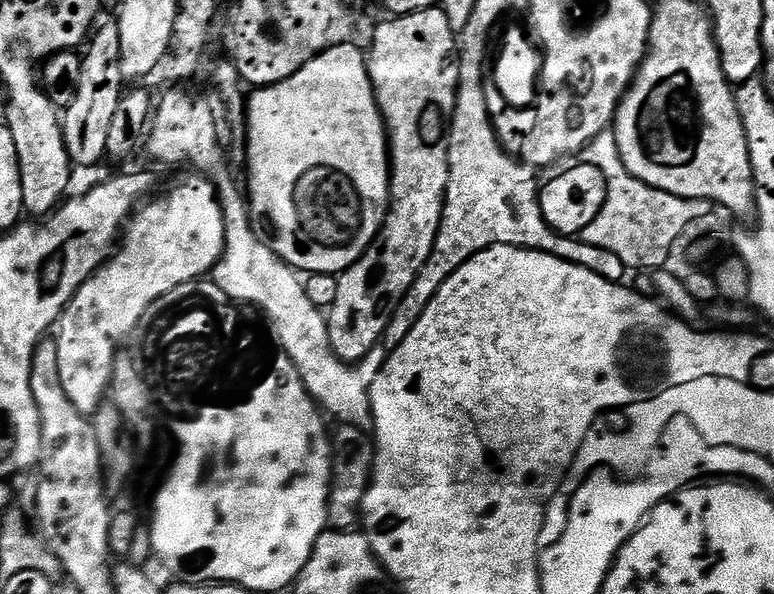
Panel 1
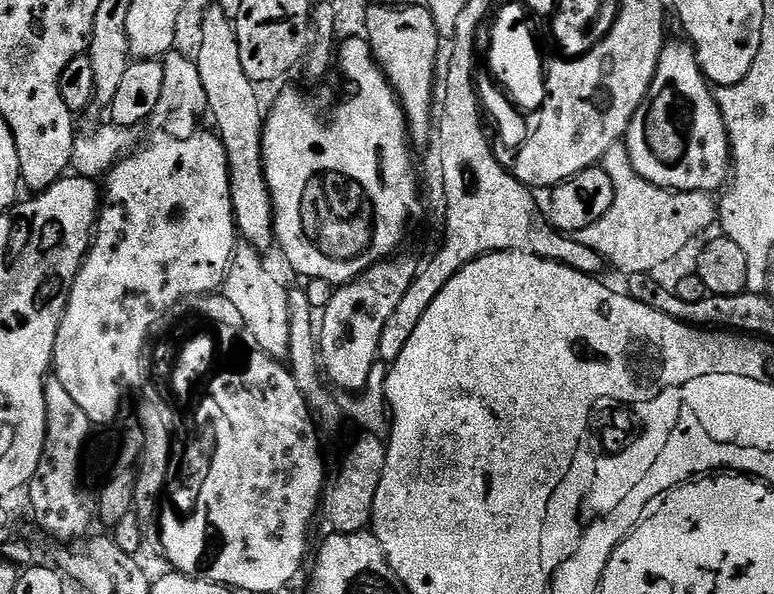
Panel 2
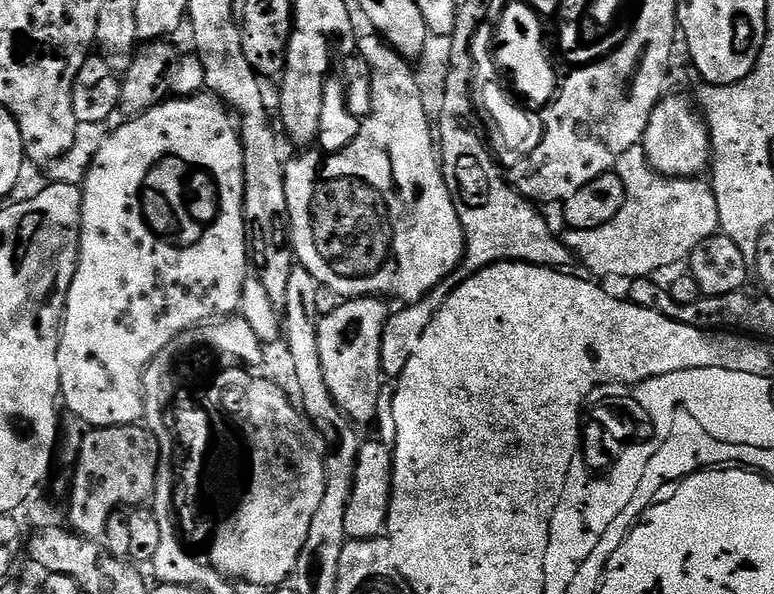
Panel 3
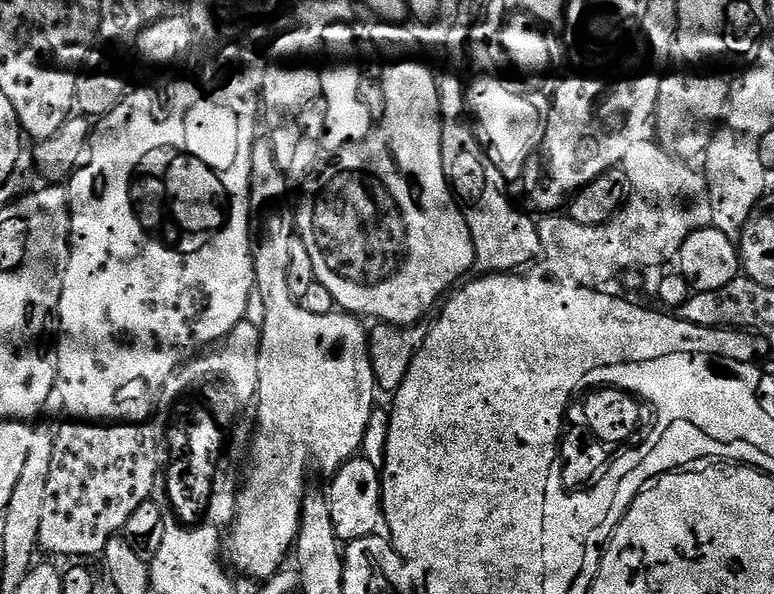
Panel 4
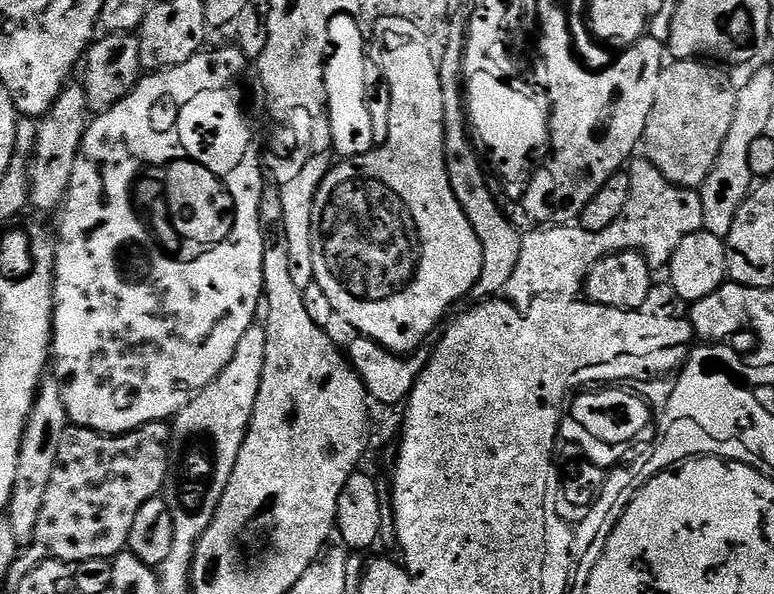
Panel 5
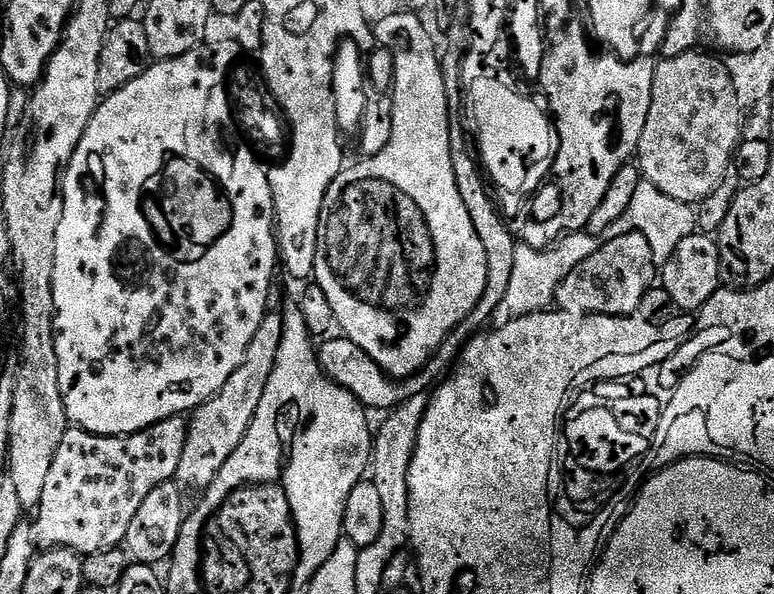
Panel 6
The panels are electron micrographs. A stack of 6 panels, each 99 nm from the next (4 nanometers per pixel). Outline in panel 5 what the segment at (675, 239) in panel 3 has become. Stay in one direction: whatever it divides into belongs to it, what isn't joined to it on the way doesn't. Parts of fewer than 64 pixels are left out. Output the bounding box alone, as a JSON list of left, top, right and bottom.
[503,158,704,309]

